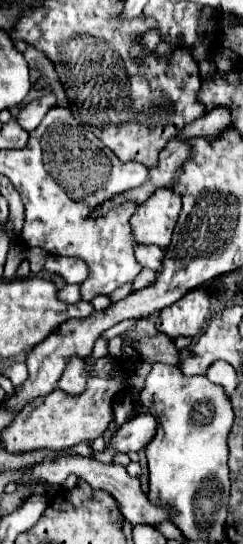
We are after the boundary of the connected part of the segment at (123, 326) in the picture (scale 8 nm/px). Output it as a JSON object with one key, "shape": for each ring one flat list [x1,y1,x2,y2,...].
{"shape":[[130,318,130,320,124,320,124,322,120,322,120,324,112,326,112,328,108,328,102,336,104,336,104,338,114,338,114,336,118,336,118,334,126,332,128,328,132,328,136,322,140,322,140,318]]}

